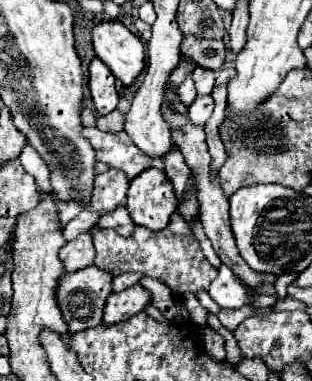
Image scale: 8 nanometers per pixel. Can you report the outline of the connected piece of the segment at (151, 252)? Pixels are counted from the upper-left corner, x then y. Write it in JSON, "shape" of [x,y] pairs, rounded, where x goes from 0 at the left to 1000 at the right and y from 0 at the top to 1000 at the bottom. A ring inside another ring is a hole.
{"shape":[[[558,562],[545,588],[513,609],[481,609],[474,598],[436,593],[429,614],[397,625],[365,604],[314,604],[301,614],[301,651],[308,651],[308,698],[333,703],[359,724],[378,724],[401,714],[449,714],[462,724],[487,724],[538,745],[558,772],[577,766],[628,766],[641,756],[667,756],[673,740],[699,724],[699,709],[673,698],[660,672],[647,667],[635,630],[609,609],[609,593],[596,588],[577,562]]]}

